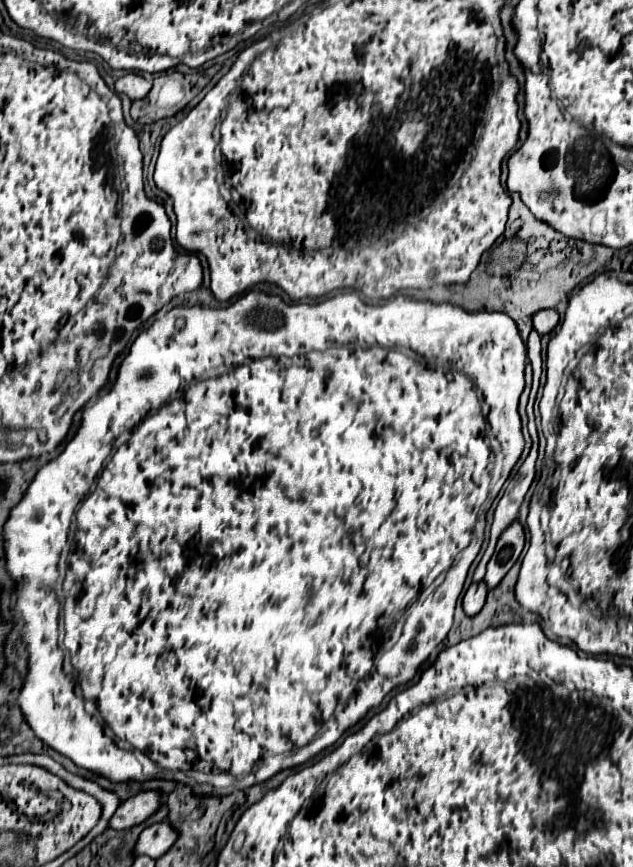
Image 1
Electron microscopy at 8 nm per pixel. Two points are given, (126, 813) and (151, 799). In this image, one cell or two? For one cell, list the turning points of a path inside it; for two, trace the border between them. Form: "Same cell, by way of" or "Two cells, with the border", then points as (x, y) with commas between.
Same cell, by way of (141, 809)

